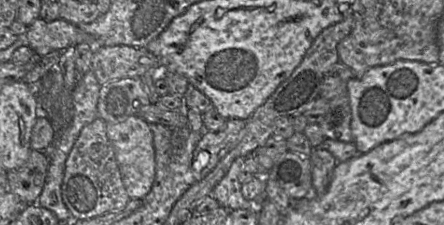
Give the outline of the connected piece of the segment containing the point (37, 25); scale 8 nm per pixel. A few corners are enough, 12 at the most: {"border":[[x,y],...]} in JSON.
{"border":[[37,18],[25,32],[36,57],[91,36],[61,18]]}

